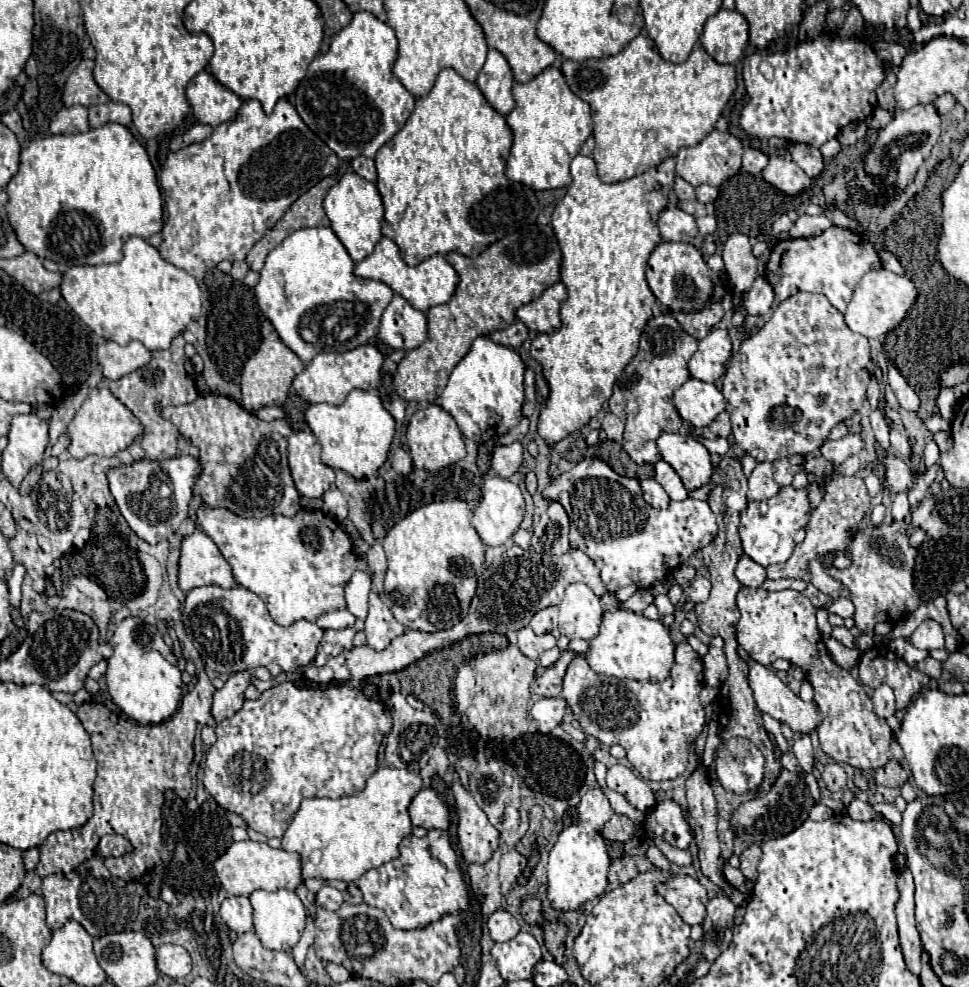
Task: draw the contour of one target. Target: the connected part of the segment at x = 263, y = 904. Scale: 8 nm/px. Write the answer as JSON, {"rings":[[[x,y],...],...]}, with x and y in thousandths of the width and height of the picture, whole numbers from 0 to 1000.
{"rings":[[[263,903],[259,907],[259,917],[261,917],[261,935],[263,935],[263,945],[269,951],[269,955],[278,961],[288,961],[294,964],[296,959],[302,959],[315,941],[315,929],[317,923],[311,915],[311,911],[302,903]]]}

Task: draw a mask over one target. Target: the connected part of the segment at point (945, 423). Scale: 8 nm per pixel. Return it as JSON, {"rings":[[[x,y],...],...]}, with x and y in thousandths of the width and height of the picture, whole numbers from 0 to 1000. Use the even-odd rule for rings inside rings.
{"rings":[[[963,420],[955,431],[957,431],[957,435],[959,435],[959,437],[967,439],[967,437],[979,437],[981,427],[979,427],[979,425],[973,425],[971,420]]]}

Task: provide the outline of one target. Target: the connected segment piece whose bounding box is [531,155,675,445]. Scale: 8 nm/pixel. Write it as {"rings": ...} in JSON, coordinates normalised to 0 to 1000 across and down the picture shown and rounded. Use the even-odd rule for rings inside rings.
{"rings":[[[595,157],[589,163],[589,179],[591,185],[569,220],[571,234],[581,256],[579,285],[587,297],[585,305],[579,307],[581,331],[570,338],[556,338],[548,348],[548,360],[560,370],[560,378],[569,394],[556,422],[556,441],[567,451],[579,447],[616,420],[620,410],[631,402],[633,388],[659,354],[662,335],[672,323],[674,309],[678,305],[666,285],[666,271],[672,254],[682,246],[678,222],[688,210],[688,198],[697,183],[697,161],[688,159],[682,167],[662,175],[662,179],[628,187],[616,179],[612,159]]]}

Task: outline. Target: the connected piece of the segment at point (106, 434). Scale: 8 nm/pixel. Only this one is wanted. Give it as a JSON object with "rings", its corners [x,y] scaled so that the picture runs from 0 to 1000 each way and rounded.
{"rings":[[[104,392],[92,398],[88,408],[77,418],[69,439],[73,441],[71,461],[77,465],[86,465],[90,461],[117,463],[123,457],[131,455],[139,445],[143,445],[150,439],[150,435],[146,427],[121,402],[117,402],[117,398],[110,392]]]}

